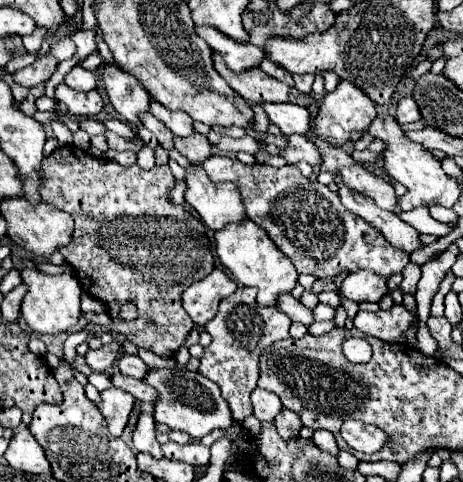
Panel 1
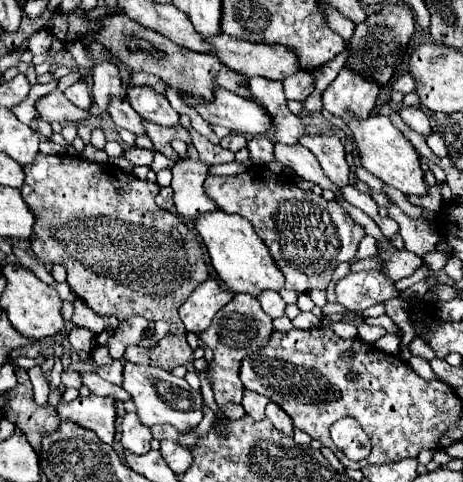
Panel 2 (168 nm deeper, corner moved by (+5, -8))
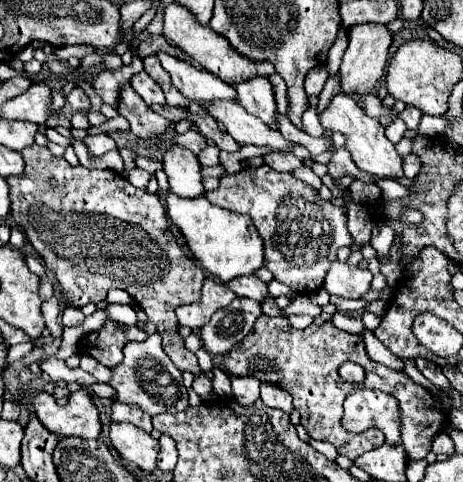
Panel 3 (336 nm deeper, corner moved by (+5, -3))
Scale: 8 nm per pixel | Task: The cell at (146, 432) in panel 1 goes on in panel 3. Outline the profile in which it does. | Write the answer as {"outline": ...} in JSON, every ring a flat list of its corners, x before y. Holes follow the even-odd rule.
{"outline":[[115,401,111,405,111,419,113,421,127,421,127,423,133,423,135,427,151,433,151,417,139,407,139,405,129,405,129,403,119,403]]}

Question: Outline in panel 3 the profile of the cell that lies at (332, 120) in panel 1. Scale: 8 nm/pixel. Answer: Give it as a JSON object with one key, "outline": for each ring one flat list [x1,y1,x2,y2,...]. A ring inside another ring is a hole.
{"outline":[[375,23,353,25,349,29,349,47,343,53,343,61,339,69,343,93,367,93,377,85,387,65,387,51,391,45,391,35,393,33,385,25,375,25]]}

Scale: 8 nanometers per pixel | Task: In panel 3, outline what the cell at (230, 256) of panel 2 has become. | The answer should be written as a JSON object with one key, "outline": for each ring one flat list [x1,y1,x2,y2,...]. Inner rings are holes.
{"outline":[[167,193,165,211,171,223,181,231,187,249,201,267,219,277,223,283,241,275,253,275,259,267,263,267,263,241,259,239,251,217,221,209,209,203,205,195,199,195,197,199,183,199,175,193]]}

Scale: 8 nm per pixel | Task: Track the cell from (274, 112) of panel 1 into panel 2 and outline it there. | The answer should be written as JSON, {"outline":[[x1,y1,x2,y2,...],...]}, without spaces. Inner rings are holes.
{"outline":[[223,88,217,92,213,100,205,100,195,110,201,114,205,122,225,126,239,134,263,136,275,130,273,118,267,116,267,112,259,104]]}

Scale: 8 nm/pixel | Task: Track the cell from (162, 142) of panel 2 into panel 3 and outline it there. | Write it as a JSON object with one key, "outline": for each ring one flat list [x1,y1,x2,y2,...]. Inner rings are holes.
{"outline":[[123,83,119,89,119,105,117,111,121,117,125,117,131,125,131,131,141,137,141,139,155,139,167,133,167,129,171,127,171,123,167,123,167,119,153,115,153,111,147,111,147,105,143,103,143,99,139,99,139,95,135,95,135,91,131,89,129,83]]}

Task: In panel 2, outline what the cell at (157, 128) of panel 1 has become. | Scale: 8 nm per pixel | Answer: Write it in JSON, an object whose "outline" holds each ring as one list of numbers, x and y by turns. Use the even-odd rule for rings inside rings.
{"outline":[[111,100,109,114,117,126,121,126,133,134,147,134,143,120,139,120,139,114,131,108,131,104,127,100]]}

